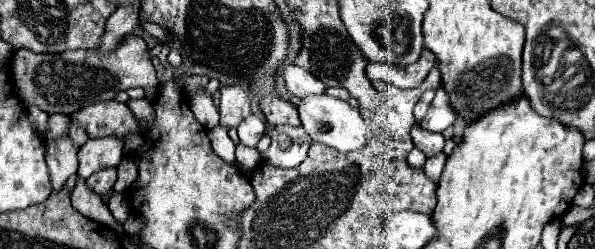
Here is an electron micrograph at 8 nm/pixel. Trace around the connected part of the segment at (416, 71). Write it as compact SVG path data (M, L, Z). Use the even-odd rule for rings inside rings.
M423 50L421 58L413 66L397 66L397 64L367 64L367 78L381 80L387 86L411 90L417 88L419 82L425 80L429 70L435 66L435 56L429 50Z

